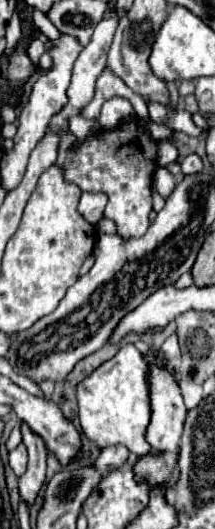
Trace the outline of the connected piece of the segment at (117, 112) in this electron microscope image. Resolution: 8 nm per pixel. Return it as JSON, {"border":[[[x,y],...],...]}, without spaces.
{"border":[[[107,99],[103,103],[101,115],[99,115],[99,125],[103,129],[115,129],[121,121],[133,117],[135,111],[127,99]]]}

